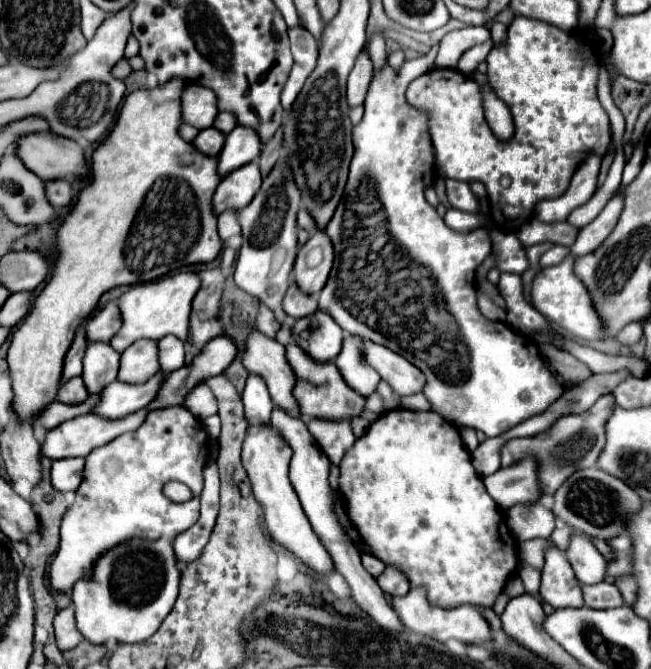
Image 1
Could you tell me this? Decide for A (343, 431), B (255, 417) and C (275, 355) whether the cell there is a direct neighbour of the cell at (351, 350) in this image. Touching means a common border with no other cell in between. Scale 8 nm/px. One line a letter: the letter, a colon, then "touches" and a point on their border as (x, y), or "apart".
A: apart
B: apart
C: apart

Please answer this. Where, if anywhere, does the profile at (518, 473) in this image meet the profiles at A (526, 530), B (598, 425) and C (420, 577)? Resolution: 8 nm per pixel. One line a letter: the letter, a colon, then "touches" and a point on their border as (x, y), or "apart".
A: touches (523, 503)
B: touches (537, 472)
C: touches (491, 497)

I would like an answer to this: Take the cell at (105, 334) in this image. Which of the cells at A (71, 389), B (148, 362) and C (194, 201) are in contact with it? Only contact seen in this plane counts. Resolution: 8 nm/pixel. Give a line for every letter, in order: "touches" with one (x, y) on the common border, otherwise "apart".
A: apart
B: apart
C: touches (89, 317)

